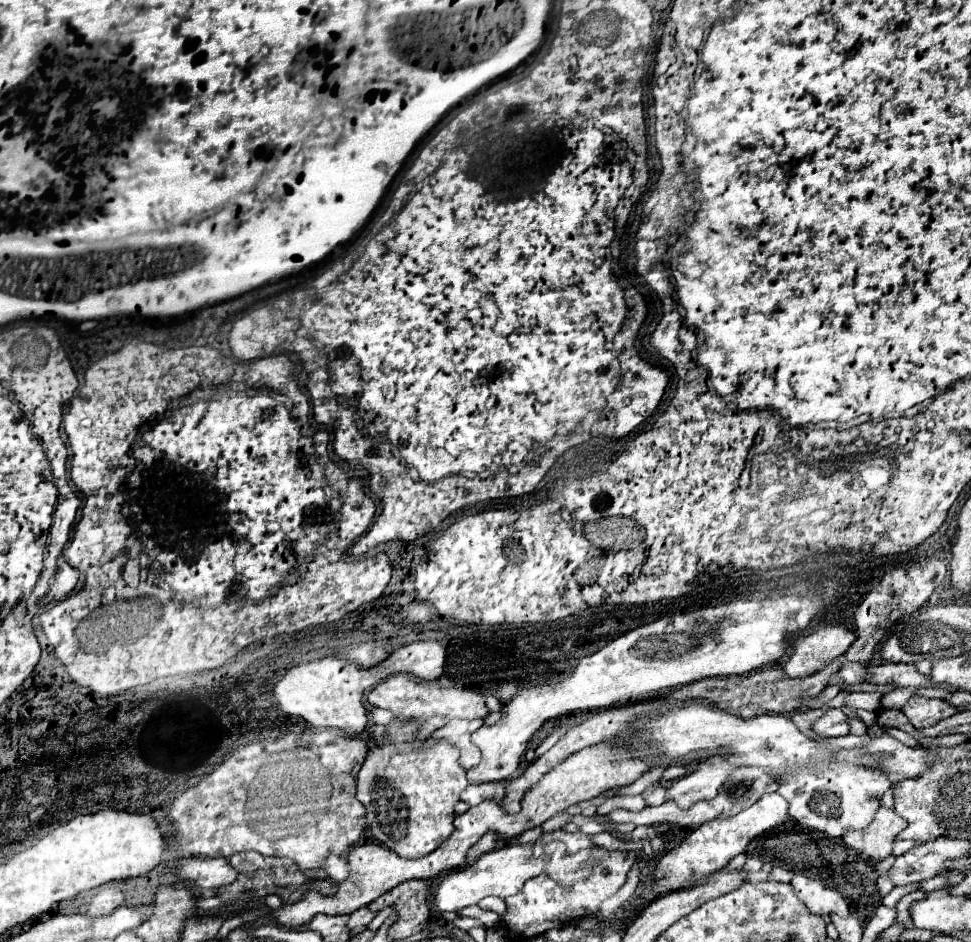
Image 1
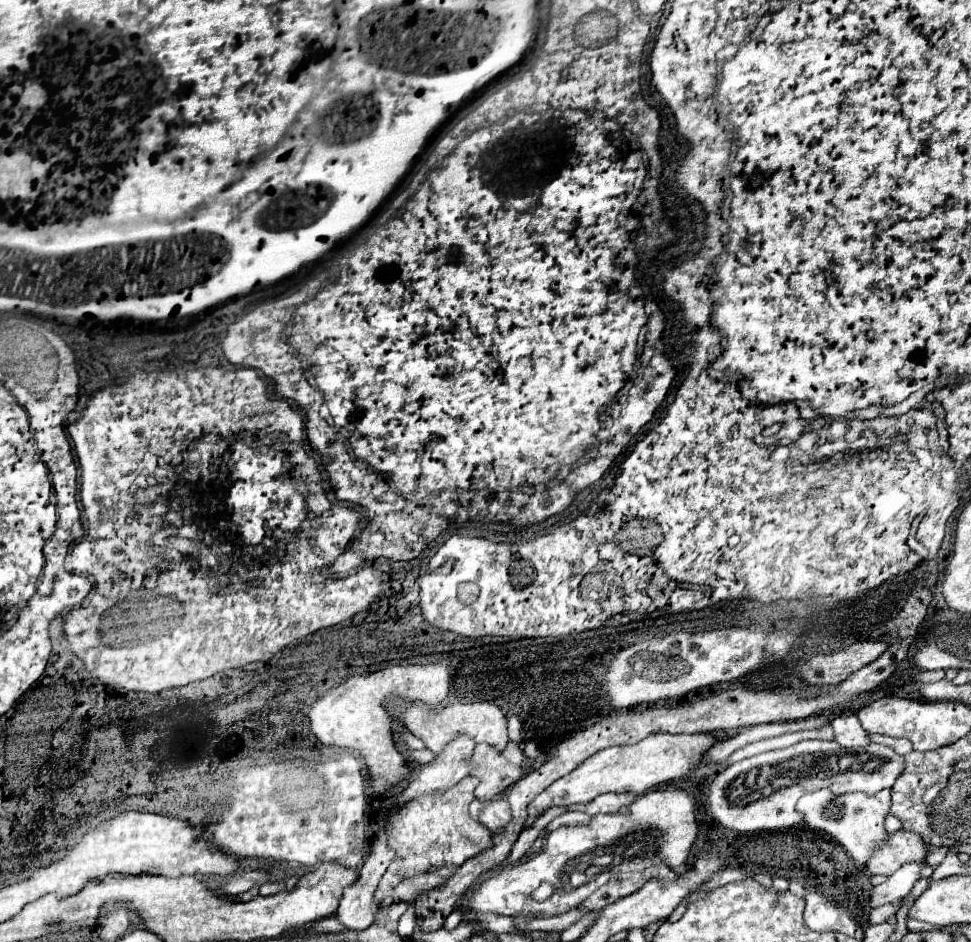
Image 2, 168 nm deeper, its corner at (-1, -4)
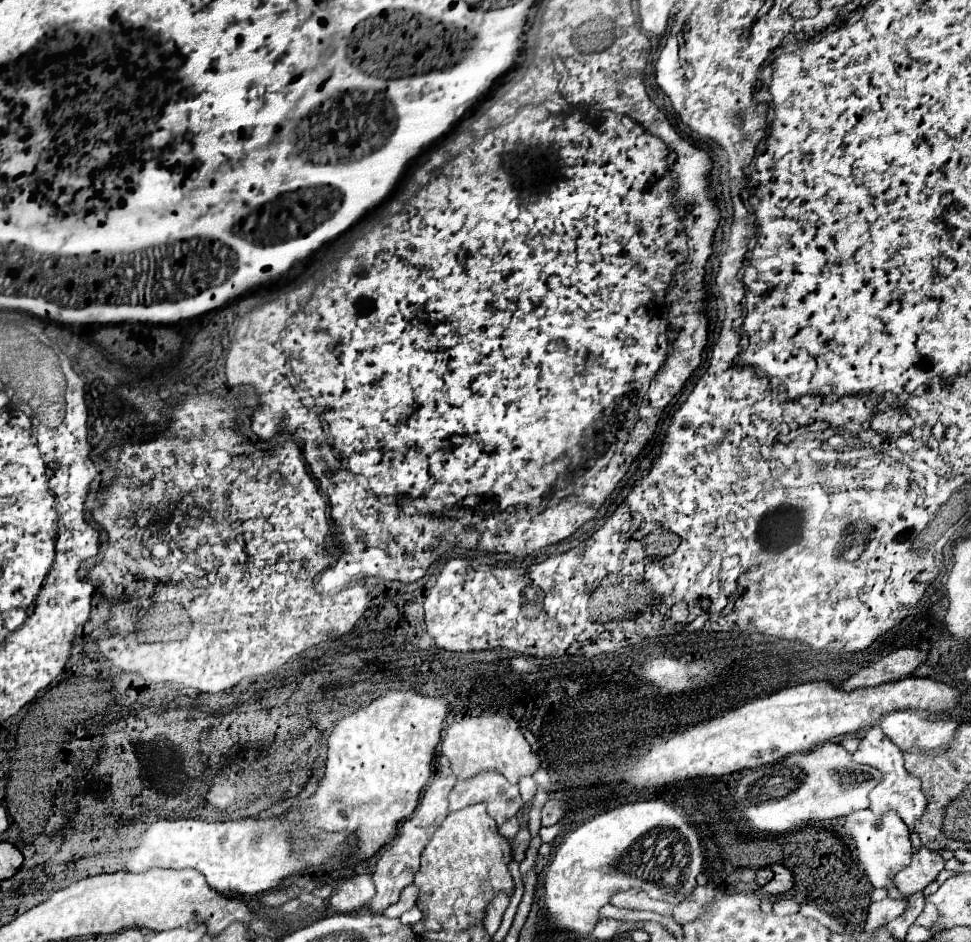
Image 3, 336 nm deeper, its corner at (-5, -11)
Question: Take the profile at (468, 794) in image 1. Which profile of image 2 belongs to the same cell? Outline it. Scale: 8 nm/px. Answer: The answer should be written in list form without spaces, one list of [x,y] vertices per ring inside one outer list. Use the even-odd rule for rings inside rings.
[[[498,796],[494,800],[484,802],[484,810],[480,814],[480,822],[490,828],[492,832],[502,832],[506,824],[510,822],[510,804],[504,796]]]

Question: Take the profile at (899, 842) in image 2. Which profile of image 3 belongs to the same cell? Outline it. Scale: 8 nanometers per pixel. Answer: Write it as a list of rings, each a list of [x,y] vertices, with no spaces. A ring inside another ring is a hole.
[[[920,847],[918,851],[912,853],[910,865],[892,875],[892,881],[900,893],[906,891],[906,895],[912,895],[916,891],[922,891],[928,883],[932,883],[942,869],[944,869],[942,855],[928,847]]]

